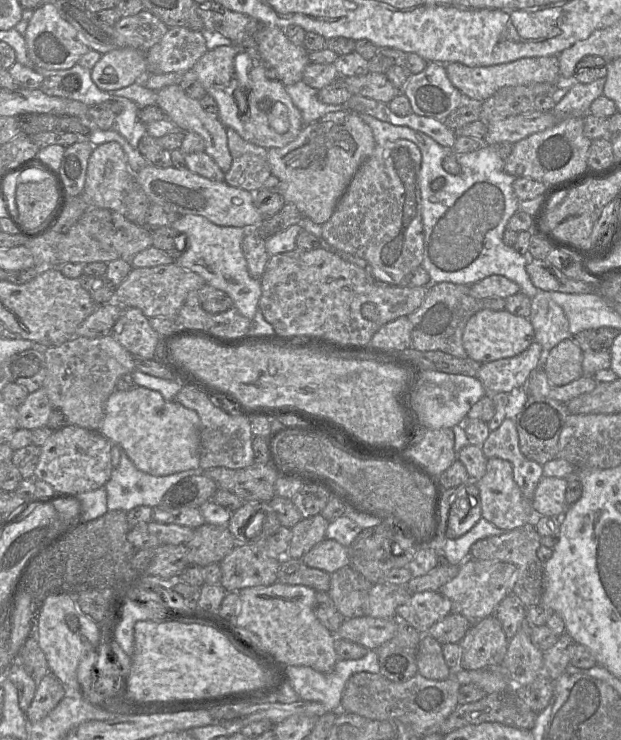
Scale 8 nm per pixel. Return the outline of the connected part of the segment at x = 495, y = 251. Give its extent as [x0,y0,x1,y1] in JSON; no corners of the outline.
[358,114,539,300]

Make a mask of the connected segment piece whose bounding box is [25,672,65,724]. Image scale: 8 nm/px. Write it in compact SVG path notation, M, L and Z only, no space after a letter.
M48 672L37 684L34 698L25 712L29 724L46 717L65 696L65 687L51 672Z

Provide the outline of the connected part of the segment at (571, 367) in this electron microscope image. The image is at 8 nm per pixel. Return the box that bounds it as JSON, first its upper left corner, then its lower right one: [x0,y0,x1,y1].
[543,337,583,386]

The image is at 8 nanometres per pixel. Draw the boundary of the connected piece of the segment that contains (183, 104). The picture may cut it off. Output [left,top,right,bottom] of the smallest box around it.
[157,85,232,173]

